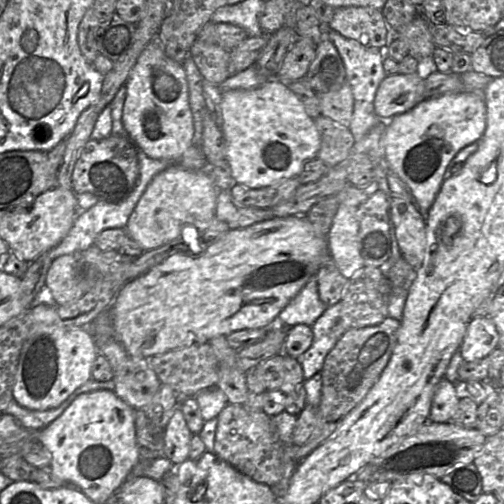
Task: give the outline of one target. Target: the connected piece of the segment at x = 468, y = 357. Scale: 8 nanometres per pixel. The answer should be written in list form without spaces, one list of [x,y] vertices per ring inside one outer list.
[[[473,317],[460,345],[464,362],[486,358],[499,346],[499,333],[490,317]]]

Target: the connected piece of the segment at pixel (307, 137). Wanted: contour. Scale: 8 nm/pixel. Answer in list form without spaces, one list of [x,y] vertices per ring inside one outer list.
[[[268,79],[254,88],[221,92],[220,105],[223,118],[220,129],[225,142],[225,159],[237,184],[261,188],[282,179],[297,177],[304,164],[317,156],[321,138],[315,121],[307,114],[300,98],[280,80]]]

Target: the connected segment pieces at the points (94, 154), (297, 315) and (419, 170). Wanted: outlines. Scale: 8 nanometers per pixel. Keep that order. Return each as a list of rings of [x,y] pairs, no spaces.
[[[110,134],[100,140],[89,139],[74,164],[71,183],[78,193],[89,192],[103,200],[118,203],[124,200],[134,188],[139,175],[138,148],[125,134]]]
[[[314,274],[279,313],[276,317],[276,323],[287,327],[294,327],[299,324],[311,327],[326,309],[326,305],[319,298],[317,276]]]
[[[471,92],[444,93],[425,98],[407,112],[396,114],[391,118],[381,118],[381,120],[386,120],[387,125],[383,135],[385,162],[409,186],[414,203],[420,213],[426,217],[441,189],[452,159],[461,149],[482,138],[487,127],[485,99]]]

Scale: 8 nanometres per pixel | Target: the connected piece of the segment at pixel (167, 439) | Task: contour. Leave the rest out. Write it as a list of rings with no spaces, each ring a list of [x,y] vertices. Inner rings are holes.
[[[176,407],[164,430],[164,457],[174,465],[184,462],[188,458],[192,435],[182,411]]]

